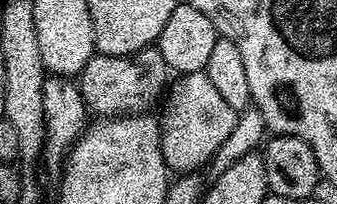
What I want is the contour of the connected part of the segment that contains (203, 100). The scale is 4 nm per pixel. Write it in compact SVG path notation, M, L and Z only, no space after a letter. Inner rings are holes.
M204 72L178 74L169 83L164 94L164 105L160 113L162 132L162 155L169 169L175 175L193 174L201 171L202 165L213 163L214 154L236 128L239 111L233 110L222 97L220 91L208 80Z

